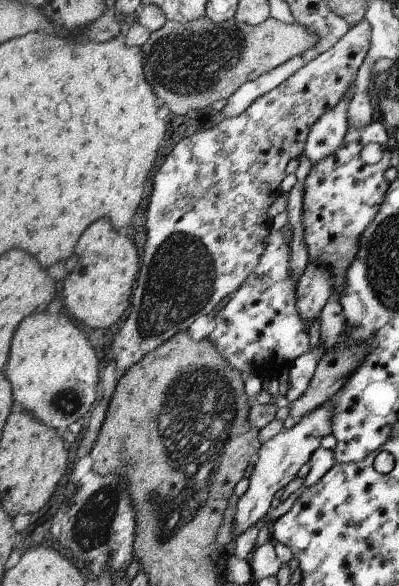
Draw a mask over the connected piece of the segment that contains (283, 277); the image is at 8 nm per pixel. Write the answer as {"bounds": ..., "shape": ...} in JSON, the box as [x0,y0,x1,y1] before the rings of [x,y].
{"bounds":[208,230,310,379],"shape":[[[282,230],[270,233],[265,254],[257,268],[219,311],[214,330],[208,336],[231,367],[247,372],[247,376],[253,373],[262,379],[271,375],[277,379],[277,372],[284,364],[292,363],[310,348],[310,325],[298,314],[297,284],[288,276],[291,239],[292,233],[288,239]]]}

